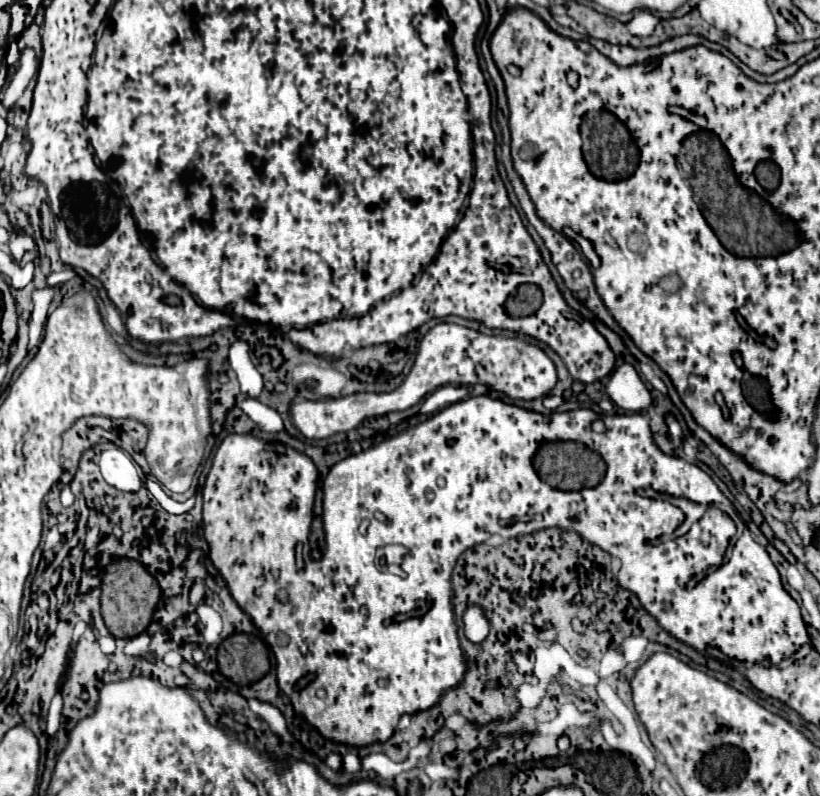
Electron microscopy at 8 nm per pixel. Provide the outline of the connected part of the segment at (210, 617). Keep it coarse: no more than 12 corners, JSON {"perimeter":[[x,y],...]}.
{"perimeter":[[206,604],[196,613],[208,646],[221,641],[222,619]]}

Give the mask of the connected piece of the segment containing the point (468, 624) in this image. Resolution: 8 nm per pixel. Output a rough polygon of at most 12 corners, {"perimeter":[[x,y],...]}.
{"perimeter":[[473,604],[463,614],[465,636],[479,644],[491,622],[483,606]]}

